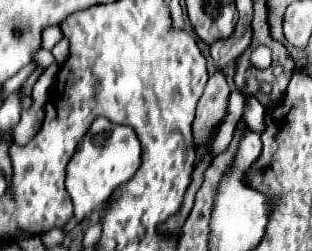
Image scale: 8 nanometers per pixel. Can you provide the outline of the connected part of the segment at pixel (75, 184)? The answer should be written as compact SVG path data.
M97 118L93 122L91 130L79 142L71 162L67 164L65 186L73 200L75 216L65 226L65 234L71 232L97 206L101 206L111 196L111 190L115 190L119 184L125 184L127 180L131 180L131 176L139 168L139 164L141 164L141 144L139 144L135 132L127 126L113 124L107 118Z

